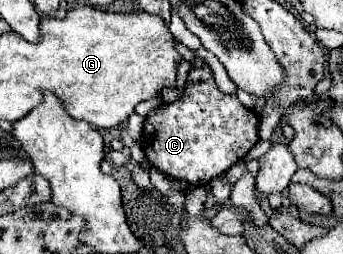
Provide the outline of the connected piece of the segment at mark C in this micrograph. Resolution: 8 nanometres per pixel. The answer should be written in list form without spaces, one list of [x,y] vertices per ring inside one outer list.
[[[209,66],[203,68],[191,68],[185,88],[179,96],[179,100],[159,106],[157,110],[149,112],[145,118],[143,126],[143,140],[141,148],[145,152],[145,158],[149,160],[151,166],[155,166],[159,172],[163,172],[169,178],[183,180],[191,186],[205,186],[213,178],[225,174],[235,162],[243,160],[247,150],[259,140],[259,114],[245,108],[239,100],[237,94],[225,94],[217,88],[213,72]]]

